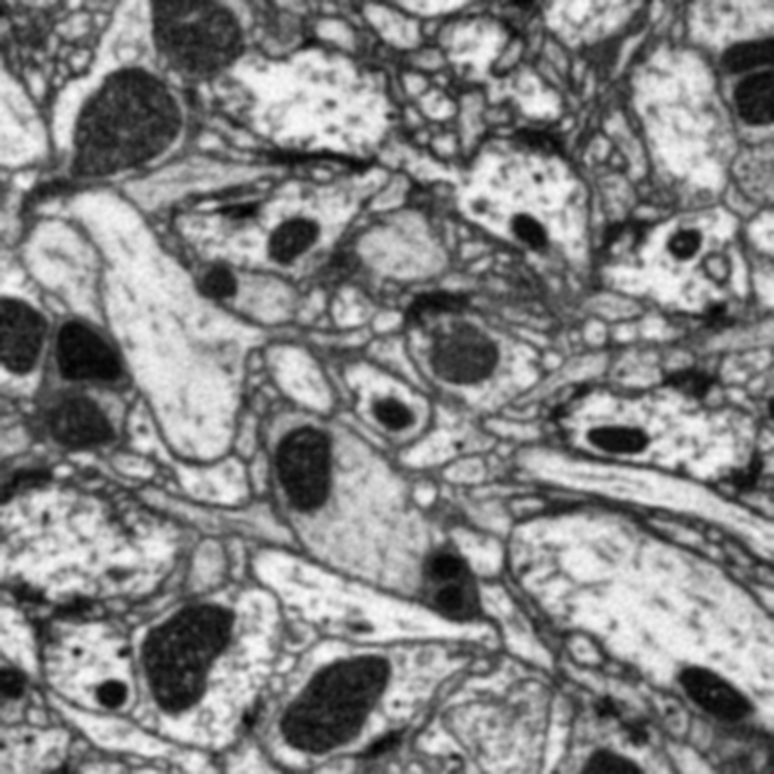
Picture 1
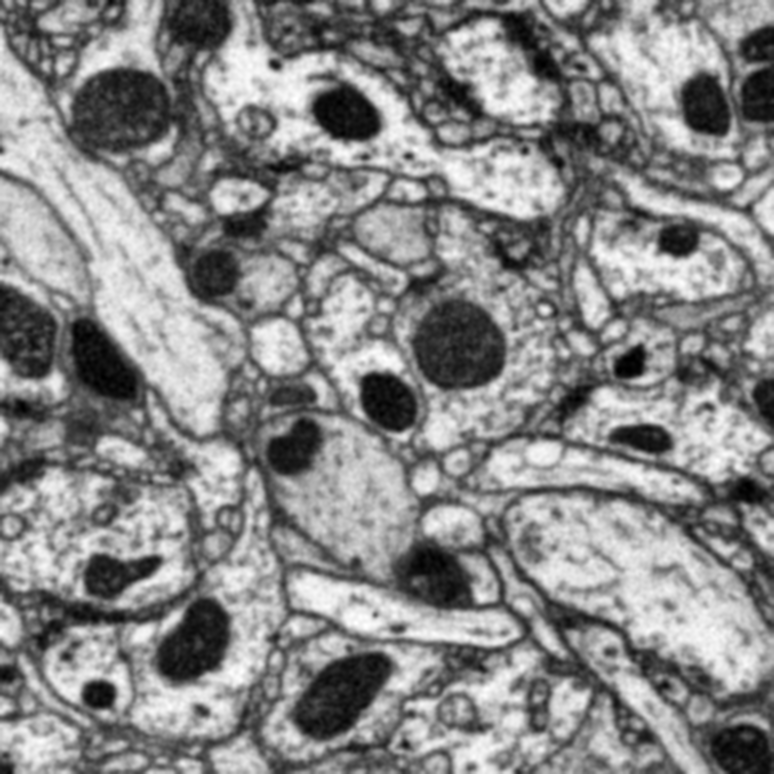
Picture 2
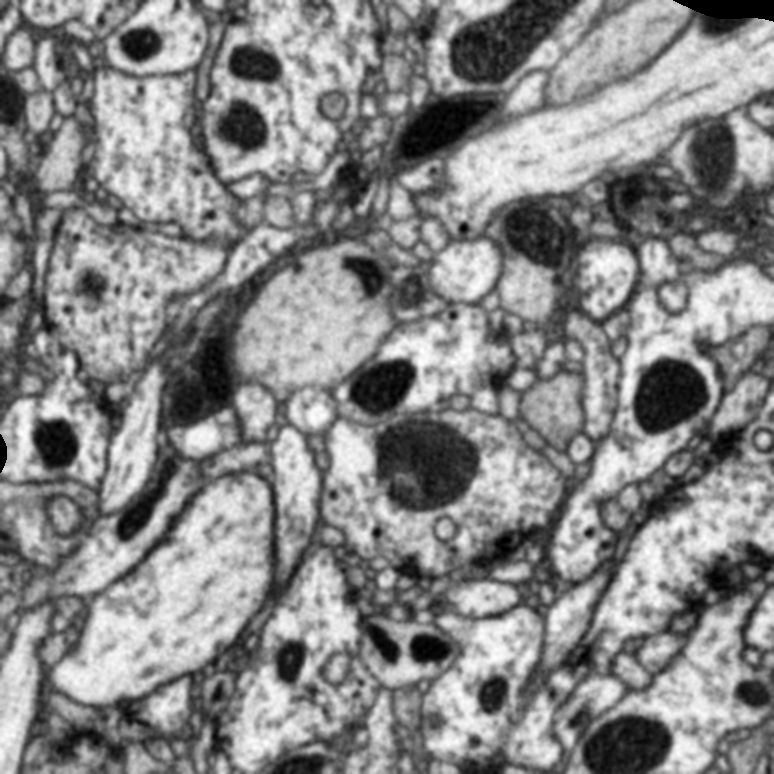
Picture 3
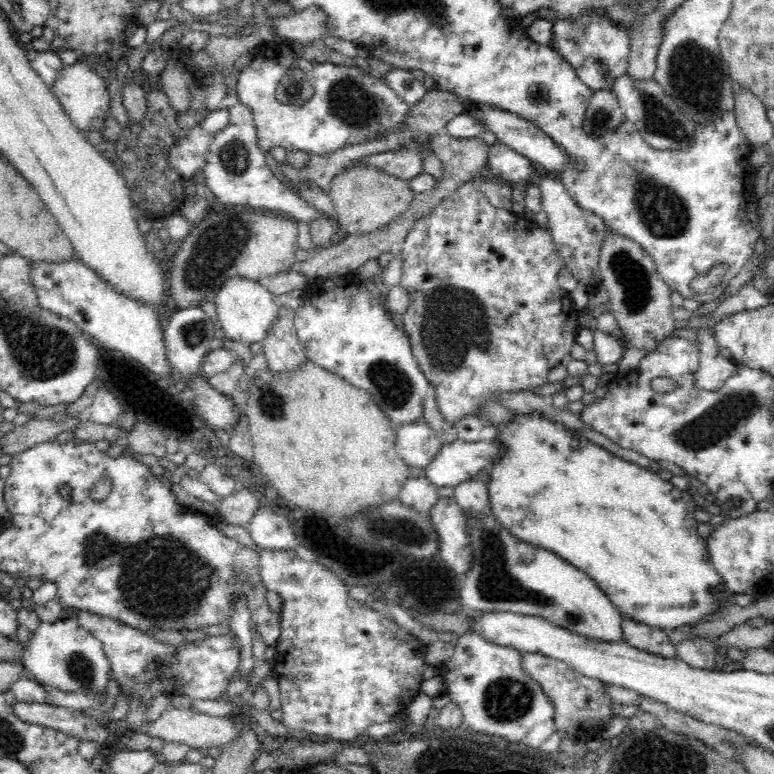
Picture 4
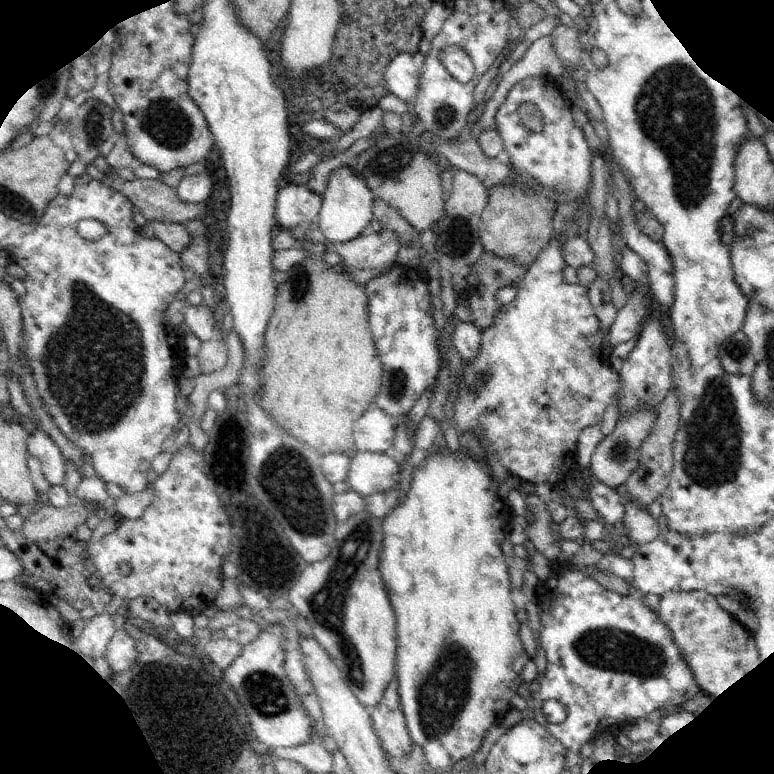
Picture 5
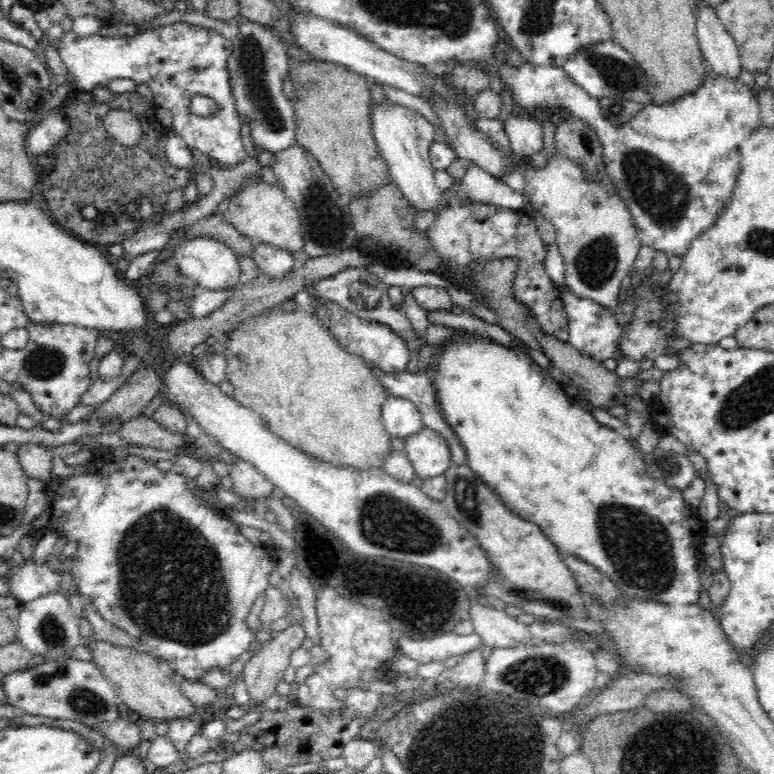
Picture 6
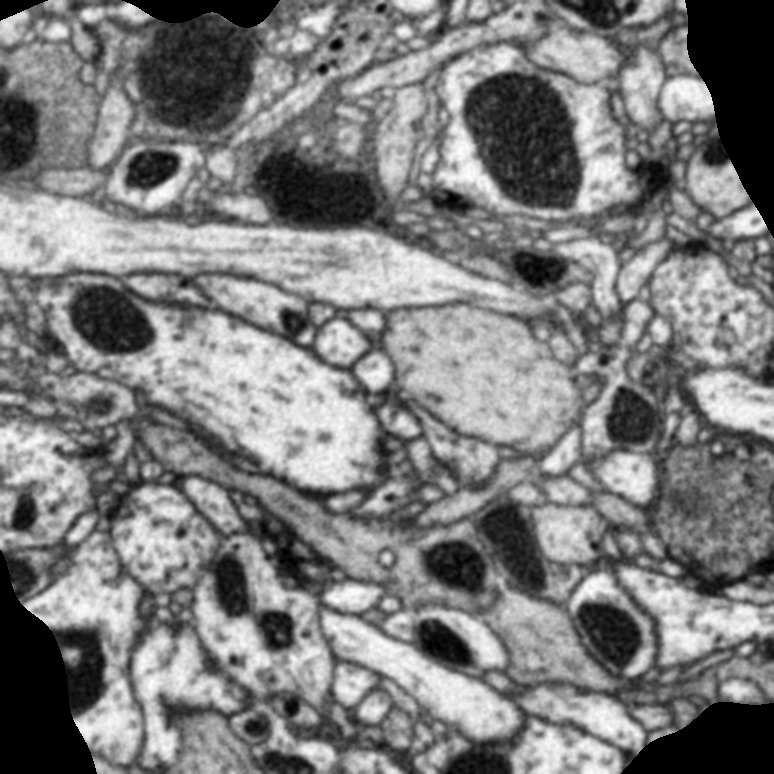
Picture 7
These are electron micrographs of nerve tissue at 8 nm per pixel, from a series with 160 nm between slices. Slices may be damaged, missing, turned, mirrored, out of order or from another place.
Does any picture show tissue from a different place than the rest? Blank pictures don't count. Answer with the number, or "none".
none

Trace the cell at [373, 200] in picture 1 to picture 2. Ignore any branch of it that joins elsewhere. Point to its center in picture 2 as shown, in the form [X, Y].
[403, 190]

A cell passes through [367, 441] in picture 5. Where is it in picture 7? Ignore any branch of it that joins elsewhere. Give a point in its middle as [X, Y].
[373, 370]

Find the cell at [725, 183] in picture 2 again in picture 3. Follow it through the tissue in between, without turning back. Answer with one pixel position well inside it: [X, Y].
[594, 693]

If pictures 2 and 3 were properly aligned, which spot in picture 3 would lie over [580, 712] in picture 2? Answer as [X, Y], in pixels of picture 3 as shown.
[34, 522]

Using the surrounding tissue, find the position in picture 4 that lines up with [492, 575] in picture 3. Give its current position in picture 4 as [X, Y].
[555, 252]

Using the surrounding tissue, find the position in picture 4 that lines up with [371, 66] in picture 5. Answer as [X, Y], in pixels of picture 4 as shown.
[148, 172]

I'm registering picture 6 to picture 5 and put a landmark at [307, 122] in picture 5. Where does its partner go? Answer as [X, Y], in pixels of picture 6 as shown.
[143, 257]

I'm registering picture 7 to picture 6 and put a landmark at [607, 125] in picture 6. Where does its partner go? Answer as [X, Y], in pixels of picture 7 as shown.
[258, 704]

